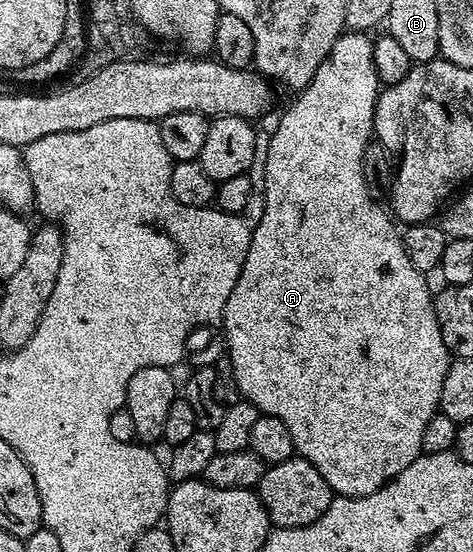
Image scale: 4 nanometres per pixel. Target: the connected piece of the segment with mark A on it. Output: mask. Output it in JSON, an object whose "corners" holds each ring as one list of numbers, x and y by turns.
{"corners":[[346,30,337,38,335,45,331,45,331,53,327,53,323,65,319,65,312,81,294,98,297,100,282,113,277,128,272,128,267,149,263,217,259,217,259,225,251,237,251,249,247,249,247,261,243,261,239,281,235,281,231,297,227,297,223,320,223,328,225,327,223,338,231,359,240,398,246,403,255,405,260,414,279,417,291,433,294,452,300,458,311,461,311,465,319,469,323,481,327,481,327,485,331,485,331,489,337,495,375,493,375,489,379,489,387,481,403,473,403,469,407,469,411,461,415,461,423,454,421,449,423,428,427,426,427,421,431,421,433,415,438,414,443,393,443,377,447,377,447,369,451,362,447,345,443,345,443,333,439,329,439,321,433,308,435,295,432,290,429,292,429,283,425,280,428,278,422,271,415,269,415,265,411,265,411,257,407,257,407,249,403,249,398,224,384,206,381,208,373,200,374,192,363,173,361,164,363,153,374,138,373,118,378,94,373,39,360,31]]}

